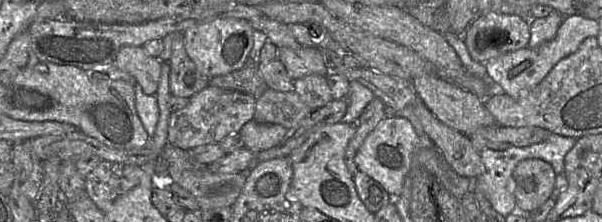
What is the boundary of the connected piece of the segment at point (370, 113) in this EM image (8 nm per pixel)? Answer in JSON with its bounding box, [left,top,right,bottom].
[345,97,387,175]

